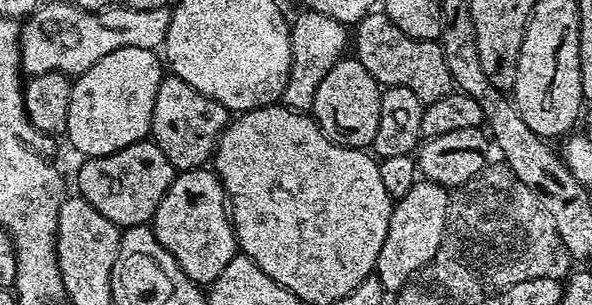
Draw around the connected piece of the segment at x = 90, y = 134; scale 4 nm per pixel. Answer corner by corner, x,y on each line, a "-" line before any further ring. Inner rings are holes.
120,47
104,55
99,62
93,63
88,70
73,78
65,140
70,140
71,147
82,153
83,158
112,155
132,143
147,140
150,137
152,107
156,107
156,87
160,87
163,76
163,58
153,49

